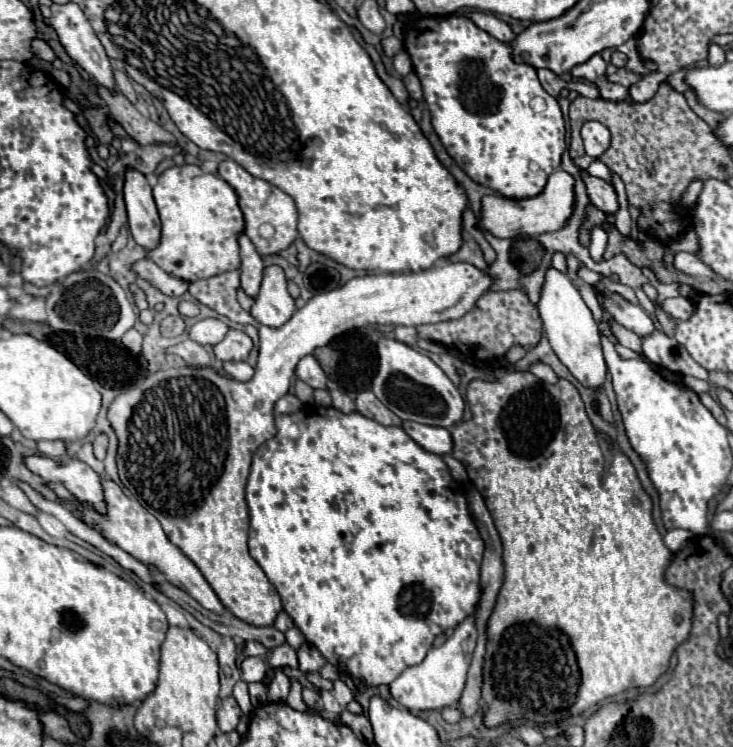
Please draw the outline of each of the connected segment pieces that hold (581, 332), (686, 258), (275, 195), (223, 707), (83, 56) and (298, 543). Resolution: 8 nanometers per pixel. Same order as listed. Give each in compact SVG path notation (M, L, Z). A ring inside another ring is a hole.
M549 267L545 271L545 281L543 281L541 291L539 291L537 311L539 311L541 321L543 321L543 333L549 339L549 343L551 343L555 355L561 359L561 363L583 385L587 385L591 389L601 387L605 381L607 367L605 367L605 359L601 353L599 329L597 329L597 323L595 323L589 307L581 299L577 287L573 285L573 281L565 273L561 273L553 267Z
M677 253L677 257L675 257L675 269L683 271L683 273L689 273L693 277L709 277L709 279L715 279L717 277L713 273L713 269L709 269L709 265L705 265L693 253Z
M225 159L219 163L219 177L225 179L239 197L239 209L245 217L245 235L253 241L261 255L271 255L287 249L297 237L297 209L293 199L279 187L253 177L239 163Z
M227 697L217 707L217 723L221 731L233 731L241 719L241 709L233 697Z
M65 3L65 5L51 5L51 27L57 31L61 45L65 47L65 51L69 53L69 57L73 61L77 61L93 79L97 79L101 85L113 89L115 87L115 79L113 79L113 69L109 63L109 57L101 45L101 41L97 39L95 31L91 29L85 13L79 9L77 3Z
M305 405L297 413L275 417L277 435L265 441L252 458L251 475L247 481L249 505L249 551L251 557L263 567L269 581L279 591L283 609L291 615L293 623L301 629L305 639L315 645L321 655L337 665L343 673L359 677L365 685L389 685L403 667L423 661L433 645L433 639L449 627L457 627L465 617L475 611L479 601L479 565L483 559L483 541L471 519L467 499L461 487L445 471L447 465L435 453L427 453L417 445L401 427L385 427L361 413L341 413L333 407Z

